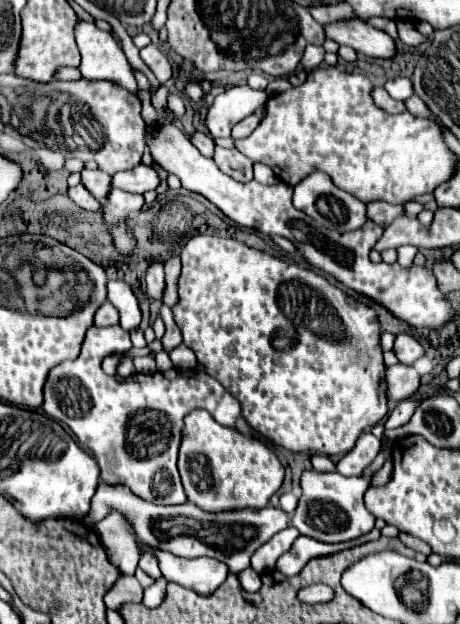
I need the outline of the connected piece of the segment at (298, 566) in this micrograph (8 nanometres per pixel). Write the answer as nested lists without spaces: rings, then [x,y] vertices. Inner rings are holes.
[[[372,529],[370,533],[354,539],[354,541],[348,541],[348,543],[334,543],[334,545],[328,545],[328,543],[322,543],[322,541],[316,541],[316,539],[310,539],[310,537],[304,537],[300,535],[292,547],[278,559],[276,567],[278,571],[282,571],[284,575],[288,577],[294,577],[298,575],[298,571],[304,569],[304,565],[314,557],[314,555],[332,555],[334,551],[342,551],[346,547],[356,547],[358,543],[366,543],[366,541],[374,541],[380,537],[380,529]]]

